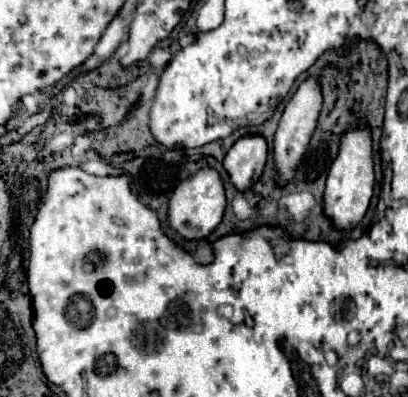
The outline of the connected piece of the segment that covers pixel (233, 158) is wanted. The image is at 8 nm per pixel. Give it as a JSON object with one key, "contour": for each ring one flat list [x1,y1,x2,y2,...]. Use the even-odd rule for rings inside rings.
{"contour":[[262,136,240,138,224,158,224,170,228,172,234,188,246,192,260,178,268,158,268,146]]}

